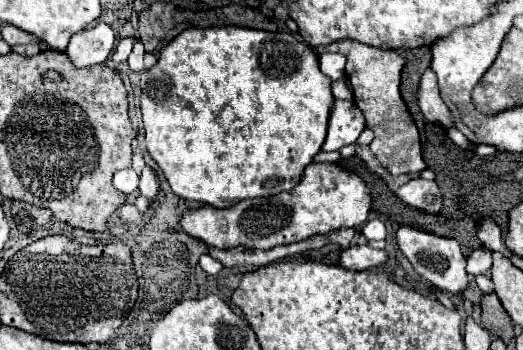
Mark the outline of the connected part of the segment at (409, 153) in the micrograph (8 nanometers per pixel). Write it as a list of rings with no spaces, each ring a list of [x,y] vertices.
[[[336,41],[330,45],[316,47],[316,53],[342,53],[346,55],[346,77],[354,89],[354,103],[360,107],[366,119],[366,127],[374,131],[374,141],[370,143],[370,151],[380,161],[380,165],[390,175],[408,175],[408,173],[422,173],[426,163],[420,151],[420,135],[418,129],[400,97],[400,71],[406,63],[396,51],[370,47],[358,41]]]

